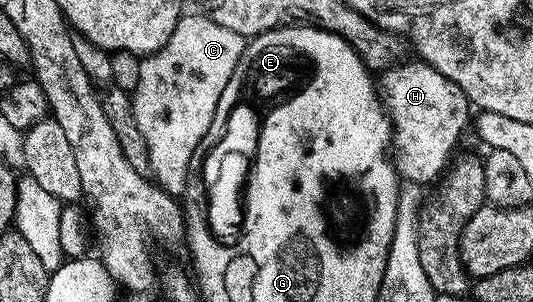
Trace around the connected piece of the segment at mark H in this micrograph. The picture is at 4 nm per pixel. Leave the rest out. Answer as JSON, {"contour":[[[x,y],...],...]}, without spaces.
{"contour":[[[410,61],[381,71],[380,97],[390,116],[392,161],[399,175],[406,182],[415,182],[417,186],[426,188],[447,169],[458,137],[465,132],[466,126],[468,130],[472,103],[456,83],[448,80],[448,76],[436,72],[436,68],[427,62]]]}

